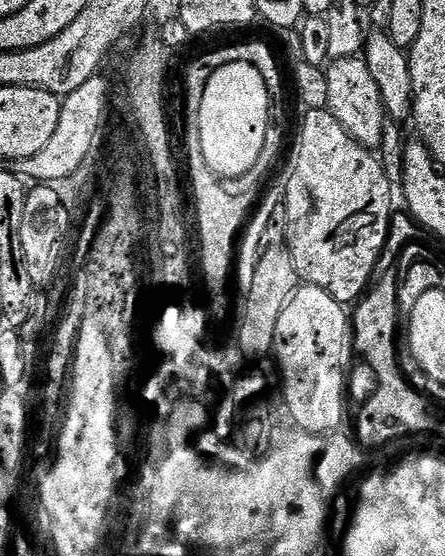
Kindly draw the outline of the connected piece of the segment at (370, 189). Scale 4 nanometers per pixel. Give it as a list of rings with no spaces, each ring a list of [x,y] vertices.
[[[312,108],[305,115],[307,116],[302,120],[302,129],[299,130],[298,137],[294,140],[294,153],[290,156],[290,177],[286,180],[286,192],[284,191],[286,244],[290,248],[292,262],[298,271],[299,281],[332,294],[332,298],[336,298],[343,306],[350,306],[371,287],[374,267],[378,265],[378,259],[386,245],[392,209],[395,207],[395,205],[393,206],[394,196],[390,193],[392,182],[386,177],[381,159],[371,149],[364,147],[360,142],[356,142],[356,138],[352,138],[352,134],[348,134],[348,130],[344,130],[344,126],[340,126],[340,122],[336,122],[336,118],[330,113],[329,108]]]

